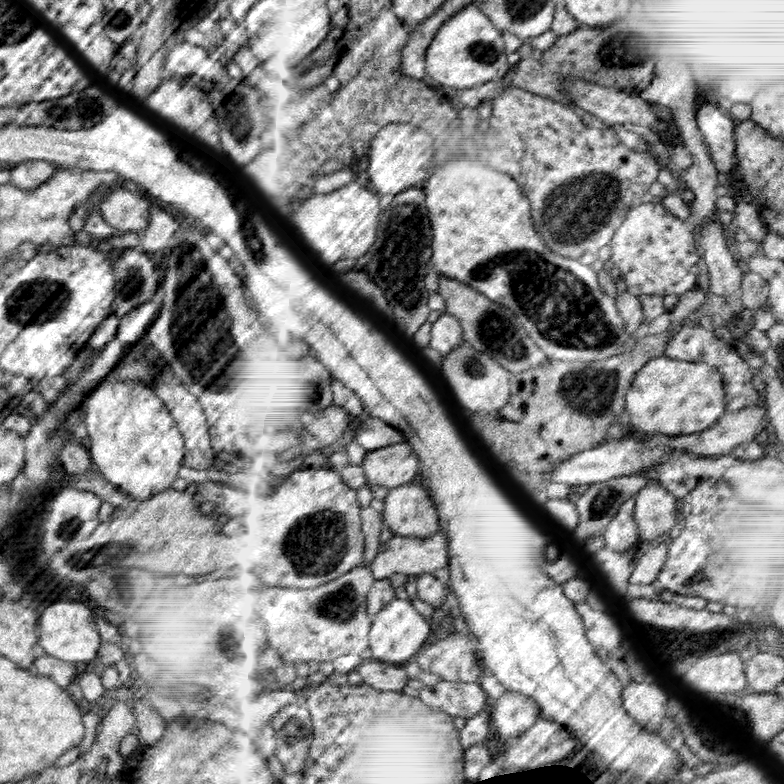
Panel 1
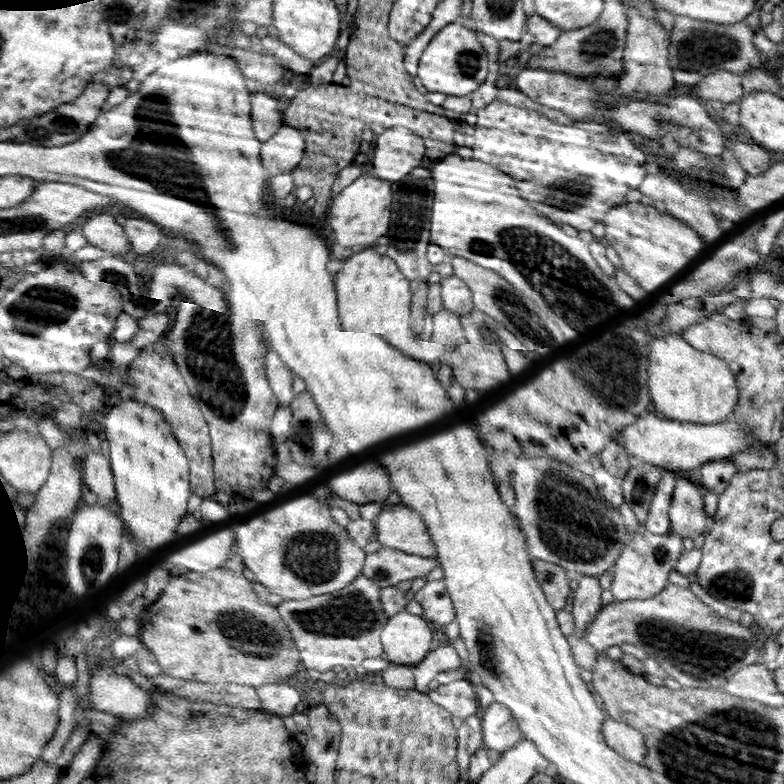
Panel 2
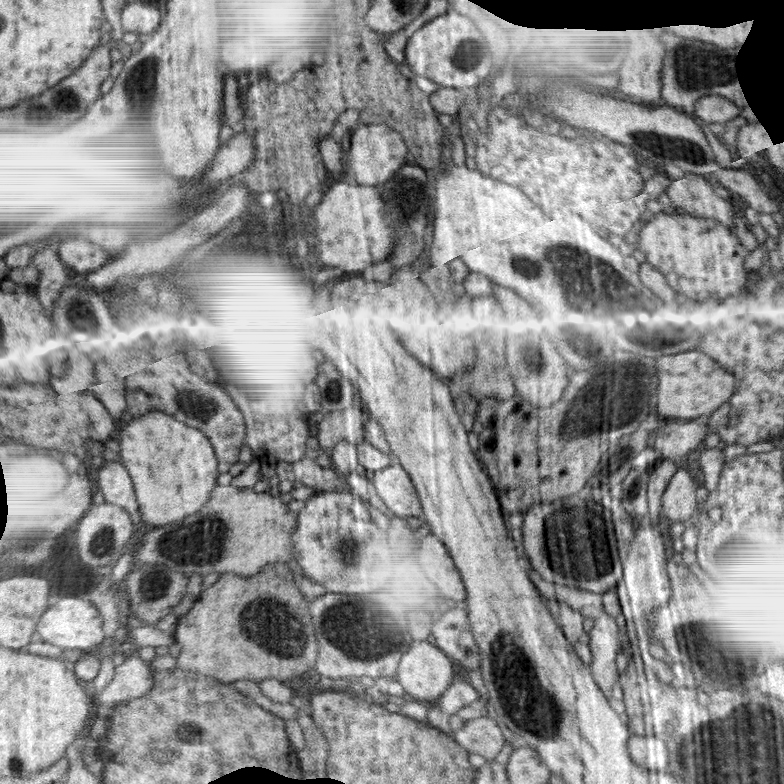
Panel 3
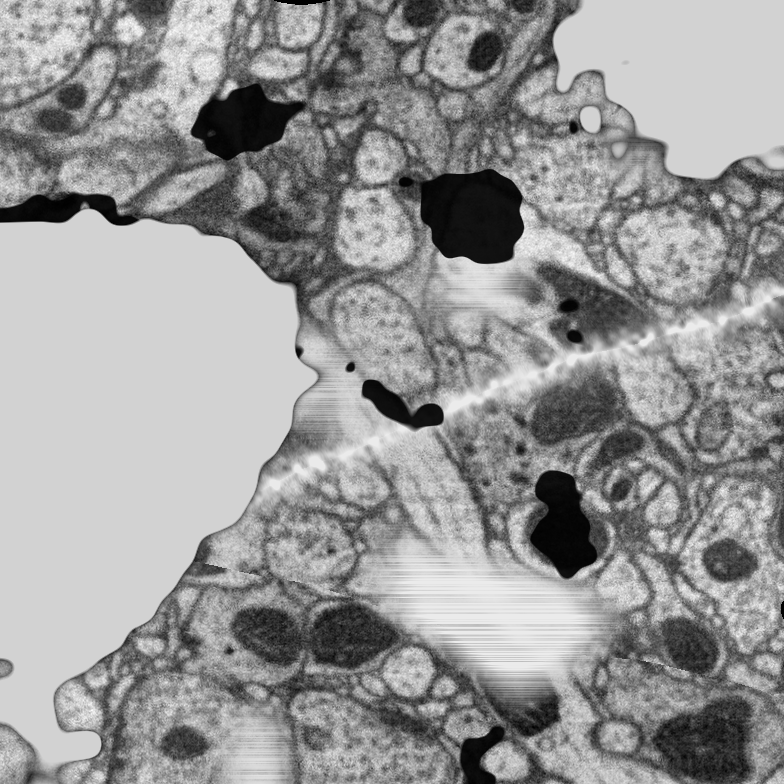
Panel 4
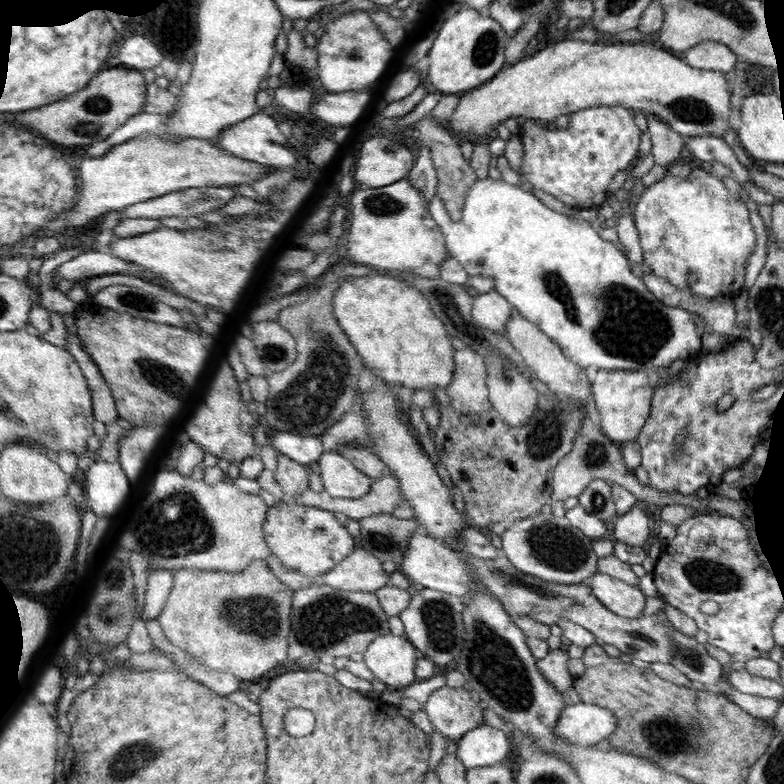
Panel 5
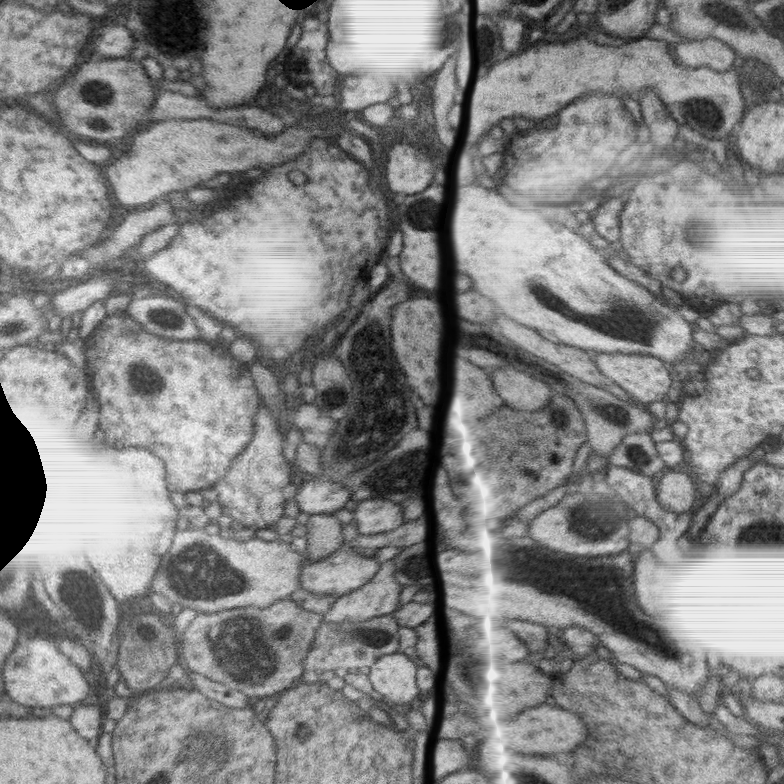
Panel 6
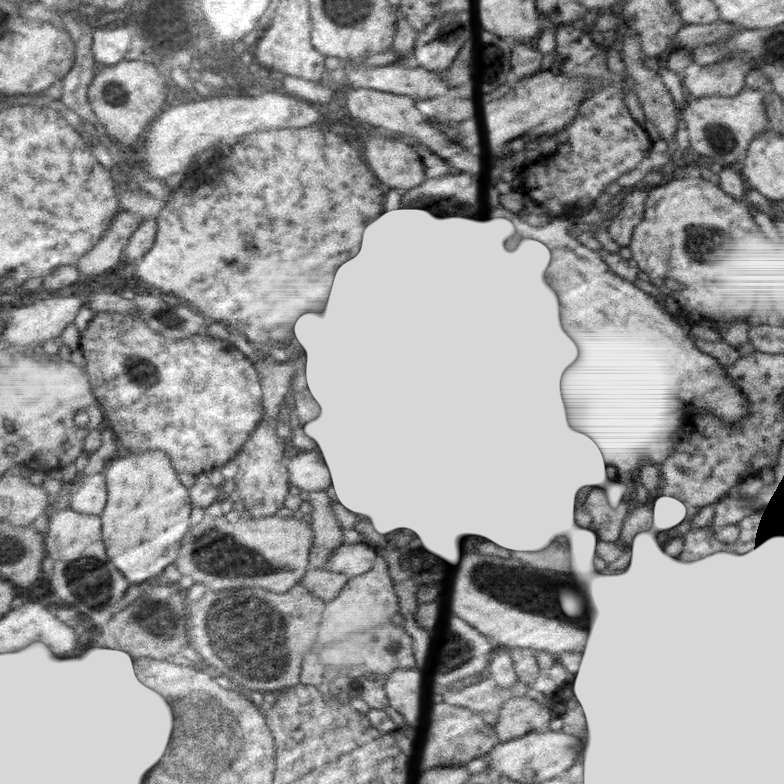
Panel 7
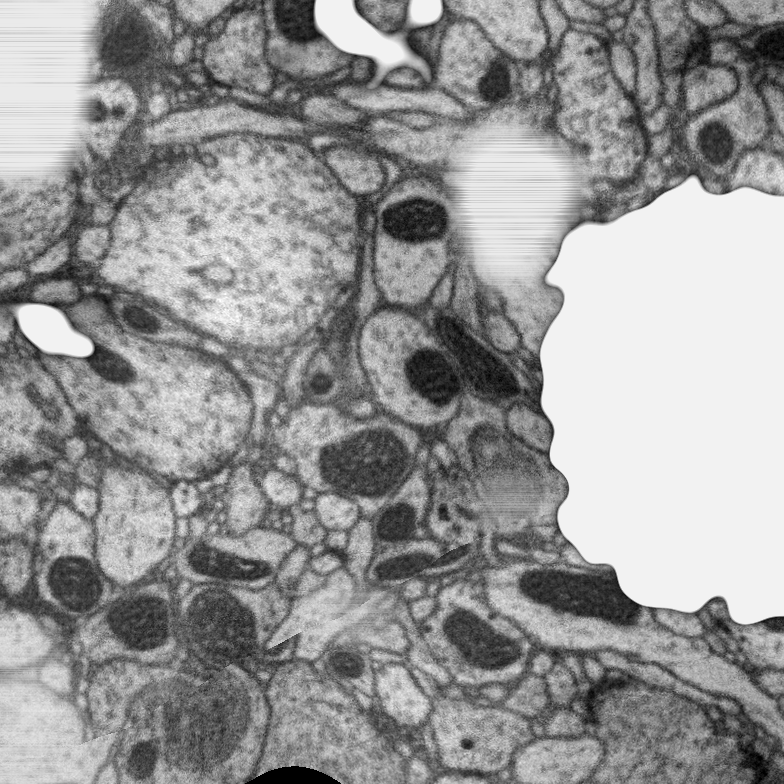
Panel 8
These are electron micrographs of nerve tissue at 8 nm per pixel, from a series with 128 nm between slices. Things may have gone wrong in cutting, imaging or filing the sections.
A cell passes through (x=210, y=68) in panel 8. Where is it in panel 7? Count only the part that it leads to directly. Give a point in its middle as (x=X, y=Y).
(x=285, y=47)

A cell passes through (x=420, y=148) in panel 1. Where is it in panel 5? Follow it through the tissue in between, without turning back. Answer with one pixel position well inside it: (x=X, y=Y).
(x=384, y=161)

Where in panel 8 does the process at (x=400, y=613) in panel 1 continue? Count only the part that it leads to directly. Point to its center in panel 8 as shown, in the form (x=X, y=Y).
(x=406, y=705)

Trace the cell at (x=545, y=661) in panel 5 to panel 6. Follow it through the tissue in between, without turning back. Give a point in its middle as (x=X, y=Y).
(x=522, y=686)

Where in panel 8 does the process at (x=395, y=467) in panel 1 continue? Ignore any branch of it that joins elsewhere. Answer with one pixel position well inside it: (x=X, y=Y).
(x=338, y=514)

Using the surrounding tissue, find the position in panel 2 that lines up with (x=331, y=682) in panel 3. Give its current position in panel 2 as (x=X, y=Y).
(x=327, y=673)

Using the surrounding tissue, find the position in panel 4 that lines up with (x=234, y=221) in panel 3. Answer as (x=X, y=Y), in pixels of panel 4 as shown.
(x=244, y=213)

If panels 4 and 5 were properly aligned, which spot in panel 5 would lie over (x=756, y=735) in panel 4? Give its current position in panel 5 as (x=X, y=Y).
(x=741, y=724)

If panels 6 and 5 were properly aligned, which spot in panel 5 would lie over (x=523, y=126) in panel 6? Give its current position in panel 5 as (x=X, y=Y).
(x=537, y=130)

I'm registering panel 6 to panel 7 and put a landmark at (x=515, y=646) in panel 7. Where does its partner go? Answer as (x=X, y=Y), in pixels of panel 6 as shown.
(x=521, y=627)

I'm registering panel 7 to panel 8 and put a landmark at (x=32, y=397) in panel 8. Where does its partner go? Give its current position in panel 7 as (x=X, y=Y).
(x=62, y=404)

